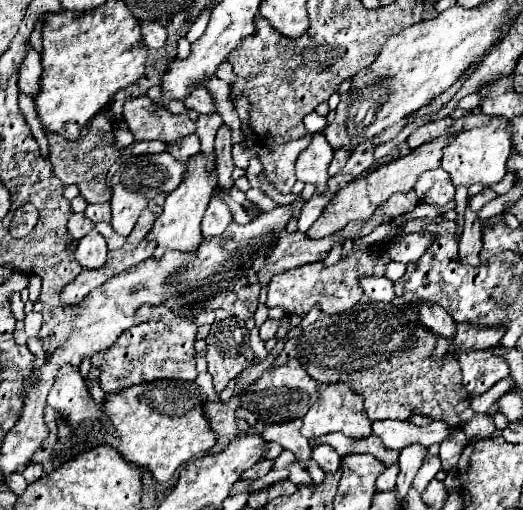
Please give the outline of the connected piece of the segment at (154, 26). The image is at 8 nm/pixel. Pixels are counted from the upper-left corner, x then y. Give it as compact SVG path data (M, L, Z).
M142 20L140 22L140 30L142 30L142 36L144 36L144 42L148 48L162 48L164 42L166 42L166 30L164 26L160 26L158 22L150 22L150 20Z

